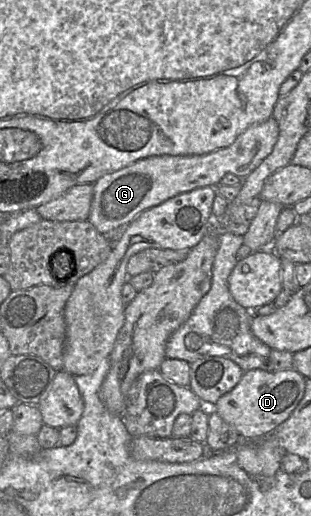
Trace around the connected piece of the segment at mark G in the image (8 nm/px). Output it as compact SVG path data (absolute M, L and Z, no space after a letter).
M272 117L252 125L227 147L203 155L151 156L100 177L93 184L88 221L103 235L123 229L141 212L169 198L205 186L217 186L226 174L246 178L272 152L279 135Z

